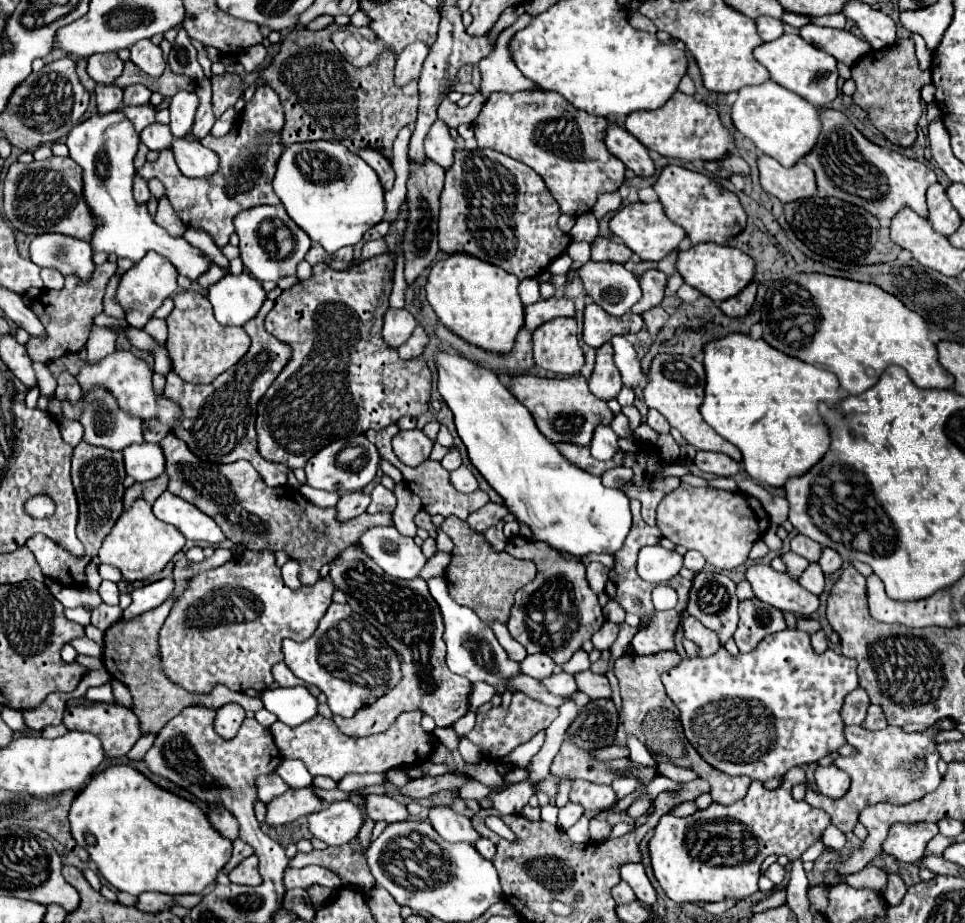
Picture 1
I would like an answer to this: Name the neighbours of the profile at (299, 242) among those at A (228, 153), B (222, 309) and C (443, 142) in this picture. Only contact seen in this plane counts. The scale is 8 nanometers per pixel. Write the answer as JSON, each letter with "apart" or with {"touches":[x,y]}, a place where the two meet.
{"A":{"touches":[251,207]},"B":{"touches":[252,276]},"C":"apart"}

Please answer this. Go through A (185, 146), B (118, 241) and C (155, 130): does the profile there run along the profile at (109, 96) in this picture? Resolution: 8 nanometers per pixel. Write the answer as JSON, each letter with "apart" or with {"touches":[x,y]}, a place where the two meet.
{"A":"apart","B":{"touches":[110,111]},"C":"apart"}

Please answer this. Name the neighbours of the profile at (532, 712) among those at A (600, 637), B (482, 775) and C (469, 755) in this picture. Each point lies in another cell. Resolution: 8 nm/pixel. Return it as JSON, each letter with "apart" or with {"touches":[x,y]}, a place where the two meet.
{"A":"apart","B":{"touches":[489,759]},"C":{"touches":[475,746]}}

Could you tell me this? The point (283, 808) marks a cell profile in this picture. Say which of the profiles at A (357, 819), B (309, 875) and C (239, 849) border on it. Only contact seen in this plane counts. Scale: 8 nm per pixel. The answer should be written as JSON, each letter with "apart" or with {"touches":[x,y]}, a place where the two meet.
{"A":{"touches":[317,811]},"B":"apart","C":"apart"}

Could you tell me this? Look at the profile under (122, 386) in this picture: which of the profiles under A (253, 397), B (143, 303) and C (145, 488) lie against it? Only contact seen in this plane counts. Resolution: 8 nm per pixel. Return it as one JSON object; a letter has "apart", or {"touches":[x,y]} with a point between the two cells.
{"A":{"touches":[179,410]},"B":"apart","C":"apart"}

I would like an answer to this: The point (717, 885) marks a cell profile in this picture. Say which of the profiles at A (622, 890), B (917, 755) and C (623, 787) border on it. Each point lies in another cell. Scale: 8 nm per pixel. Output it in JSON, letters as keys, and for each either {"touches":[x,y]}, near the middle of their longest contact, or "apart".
{"A":"apart","B":{"touches":[819,809]},"C":"apart"}

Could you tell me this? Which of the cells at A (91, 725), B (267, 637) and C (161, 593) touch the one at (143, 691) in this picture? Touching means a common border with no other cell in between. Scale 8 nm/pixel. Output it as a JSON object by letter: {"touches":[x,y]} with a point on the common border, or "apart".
{"A":{"touches":[137,720]},"B":{"touches":[158,636]},"C":{"touches":[156,606]}}

